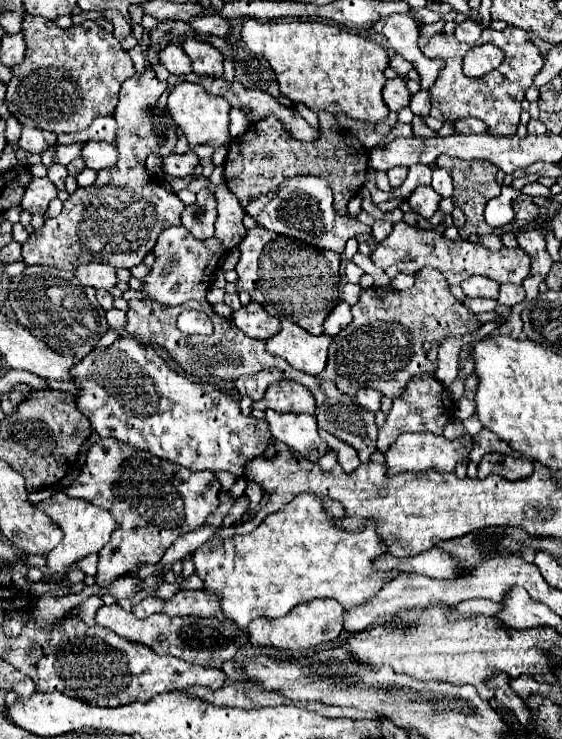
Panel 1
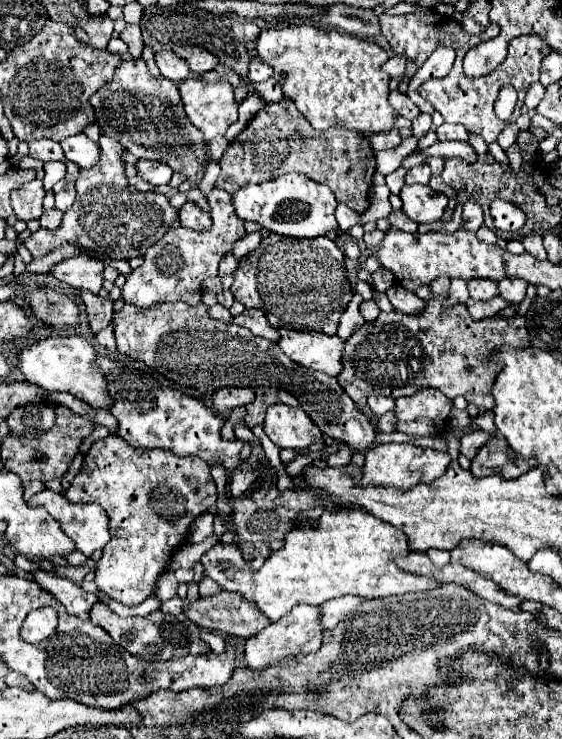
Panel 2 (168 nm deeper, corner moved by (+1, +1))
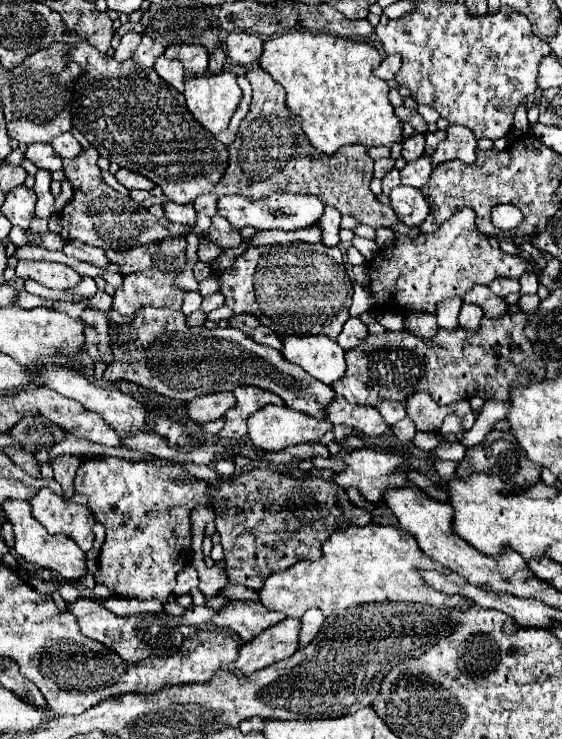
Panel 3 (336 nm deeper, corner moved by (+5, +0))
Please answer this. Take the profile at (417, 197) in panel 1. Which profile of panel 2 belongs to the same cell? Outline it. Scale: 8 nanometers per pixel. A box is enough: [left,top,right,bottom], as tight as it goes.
[400,185,448,223]

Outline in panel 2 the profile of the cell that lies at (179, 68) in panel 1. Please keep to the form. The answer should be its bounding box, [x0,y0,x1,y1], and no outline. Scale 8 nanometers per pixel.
[156,51,190,83]

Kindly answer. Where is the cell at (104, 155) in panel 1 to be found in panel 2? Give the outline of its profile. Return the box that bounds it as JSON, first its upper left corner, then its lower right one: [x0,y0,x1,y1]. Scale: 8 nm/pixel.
[60,133,100,169]

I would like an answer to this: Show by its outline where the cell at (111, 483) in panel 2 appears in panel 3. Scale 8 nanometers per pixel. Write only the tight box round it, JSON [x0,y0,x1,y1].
[74,458,208,602]

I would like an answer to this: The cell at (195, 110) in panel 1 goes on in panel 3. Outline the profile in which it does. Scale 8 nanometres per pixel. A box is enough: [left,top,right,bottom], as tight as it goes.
[184,72,242,134]

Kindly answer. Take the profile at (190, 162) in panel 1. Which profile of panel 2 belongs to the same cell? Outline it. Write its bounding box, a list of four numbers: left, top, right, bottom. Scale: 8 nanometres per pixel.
[136,159,174,185]

